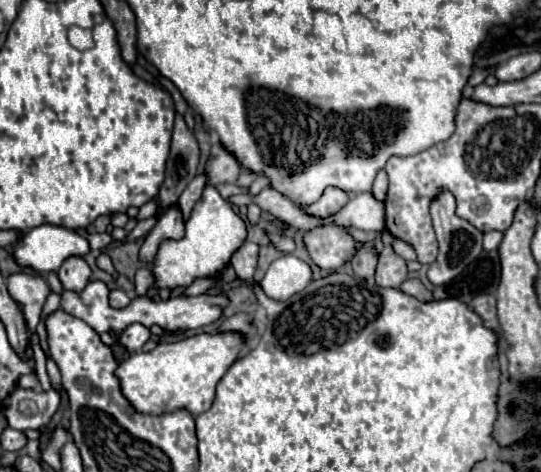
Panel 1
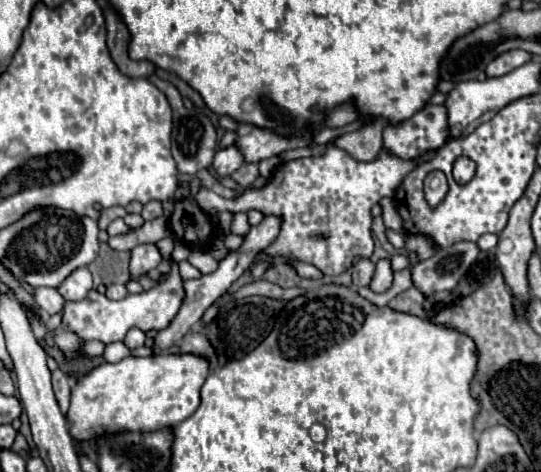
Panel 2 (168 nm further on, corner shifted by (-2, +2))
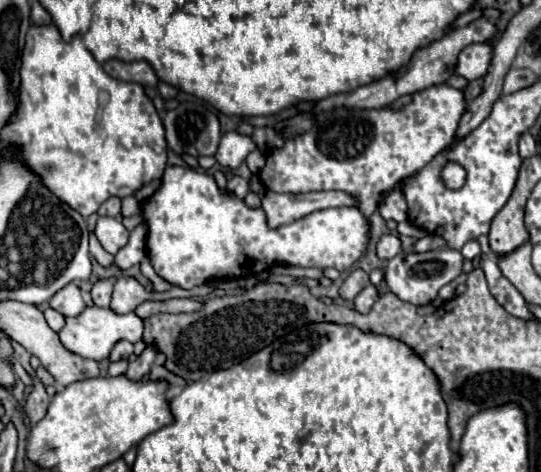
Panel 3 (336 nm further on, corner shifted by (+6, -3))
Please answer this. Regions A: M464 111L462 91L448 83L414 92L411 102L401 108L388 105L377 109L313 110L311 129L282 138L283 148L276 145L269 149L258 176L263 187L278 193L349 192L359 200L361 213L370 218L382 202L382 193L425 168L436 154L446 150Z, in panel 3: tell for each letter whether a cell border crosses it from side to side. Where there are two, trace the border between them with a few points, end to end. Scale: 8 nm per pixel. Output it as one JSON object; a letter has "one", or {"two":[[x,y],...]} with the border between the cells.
{"A":"one"}

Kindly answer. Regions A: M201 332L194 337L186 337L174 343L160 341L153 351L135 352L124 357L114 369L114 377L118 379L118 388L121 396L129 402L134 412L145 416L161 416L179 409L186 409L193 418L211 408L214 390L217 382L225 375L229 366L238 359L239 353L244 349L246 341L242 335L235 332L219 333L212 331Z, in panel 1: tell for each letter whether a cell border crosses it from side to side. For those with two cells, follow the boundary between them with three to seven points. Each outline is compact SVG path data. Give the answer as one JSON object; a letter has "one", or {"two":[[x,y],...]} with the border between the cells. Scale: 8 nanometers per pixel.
{"A":"one"}

